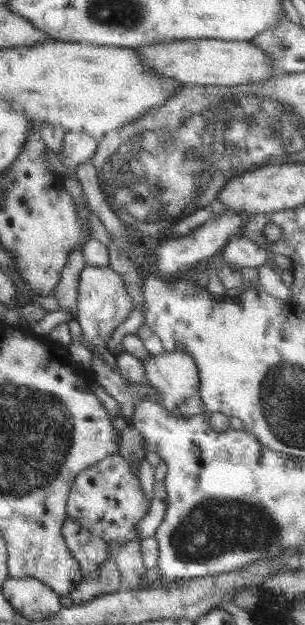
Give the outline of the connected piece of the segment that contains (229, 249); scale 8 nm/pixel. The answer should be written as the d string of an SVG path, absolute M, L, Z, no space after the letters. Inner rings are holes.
M235 237L223 247L221 256L217 257L230 266L239 268L259 268L269 263L269 251L261 249L253 241L242 237Z

